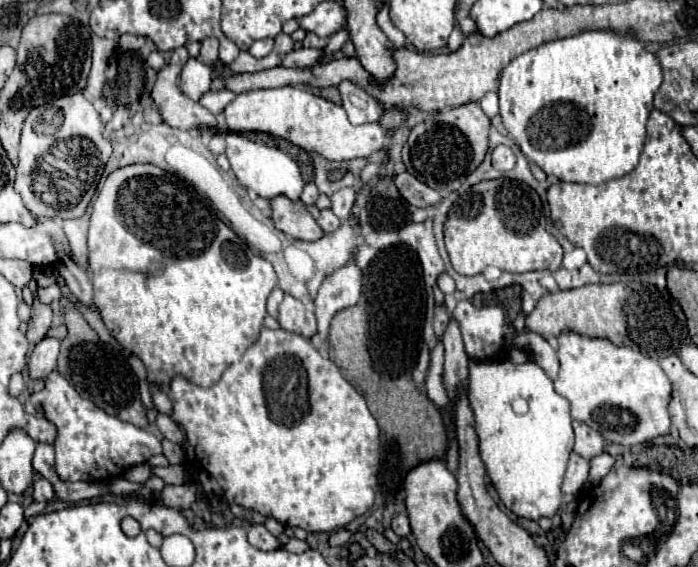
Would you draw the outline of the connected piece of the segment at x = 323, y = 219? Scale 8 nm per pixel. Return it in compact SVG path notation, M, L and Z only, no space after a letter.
M323 209L323 211L321 211L321 217L317 219L317 223L321 225L321 229L323 229L325 233L333 233L333 231L341 225L341 219L339 219L331 209Z

